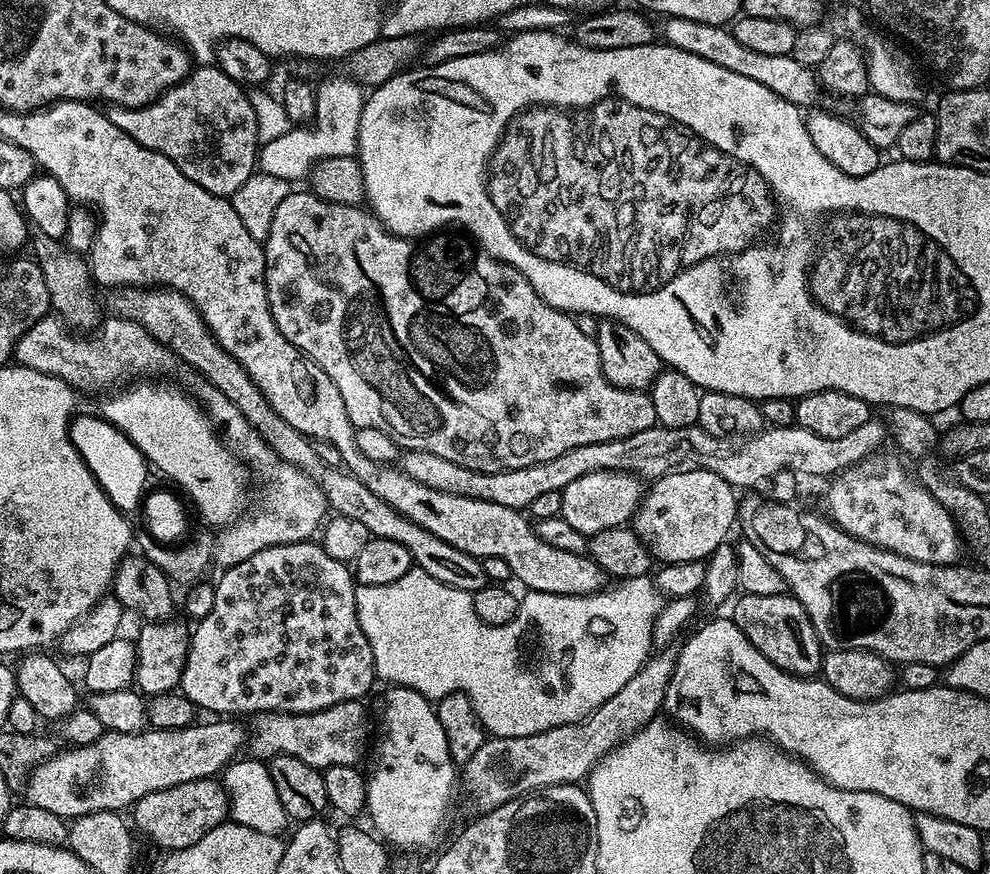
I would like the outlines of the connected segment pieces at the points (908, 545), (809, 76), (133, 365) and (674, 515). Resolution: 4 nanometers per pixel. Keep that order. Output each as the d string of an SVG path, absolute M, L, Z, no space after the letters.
M873 454L867 456L862 462L858 462L852 468L846 469L844 472L839 473L831 481L832 484L828 488L828 493L824 496L824 504L828 507L828 512L826 511L827 519L831 520L833 524L838 525L846 534L850 534L854 538L858 538L862 542L867 544L873 544L876 548L885 548L890 550L894 554L902 554L906 558L910 558L914 562L926 562L927 564L954 564L961 559L960 556L960 540L962 544L962 533L957 527L956 517L952 515L951 512L948 512L946 509L939 504L939 502L931 496L930 493L924 489L923 485L919 483L915 475L911 471L908 472L906 469L900 465L901 457L896 456L884 456L885 454Z
M667 17L663 22L665 24L664 28L662 24L662 36L665 43L674 45L680 50L686 50L687 53L697 54L700 58L714 62L715 65L725 67L731 73L751 78L796 107L811 107L810 104L814 103L822 94L819 79L813 69L796 62L792 56L755 53L754 50L740 45L732 35L731 29L723 25L698 23L693 19L676 17Z
M57 314L44 316L18 338L15 363L22 368L62 378L74 389L89 388L92 392L141 378L159 377L159 372L170 371L174 363L173 352L159 344L148 331L138 326L138 322L130 322L115 314L108 314L89 336L79 336L78 333Z
M690 470L686 474L666 474L660 480L651 481L650 487L645 491L636 515L630 521L630 527L633 532L640 535L640 540L648 545L649 552L657 561L664 564L681 564L682 562L694 562L695 560L707 561L708 555L717 548L719 544L725 543L729 539L728 531L737 523L737 503L738 492L731 484L728 484L722 478L718 478L718 474L710 474L710 470Z

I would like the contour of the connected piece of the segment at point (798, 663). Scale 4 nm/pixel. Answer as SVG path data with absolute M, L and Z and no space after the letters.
M744 594L731 605L731 608L730 618L736 623L738 630L742 630L742 634L746 634L746 638L750 638L752 645L762 650L762 654L766 654L766 658L770 658L774 666L789 672L792 676L809 678L815 677L821 671L824 652L802 602L798 602L790 594L783 596Z

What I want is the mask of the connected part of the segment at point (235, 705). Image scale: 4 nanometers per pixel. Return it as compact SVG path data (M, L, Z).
M299 540L289 544L270 546L266 550L258 550L258 554L250 554L246 562L238 562L234 566L223 569L219 573L220 581L214 584L214 606L210 614L202 618L191 629L188 641L188 657L186 666L182 670L179 692L190 702L194 702L197 709L204 708L208 714L219 714L224 718L244 718L257 712L317 712L326 710L338 702L347 700L360 700L372 688L372 683L377 683L376 667L374 666L374 654L370 650L370 642L366 642L366 634L362 634L362 626L358 622L358 610L356 609L356 589L358 587L354 572L345 561L338 558L330 558L326 554L323 543L312 540Z

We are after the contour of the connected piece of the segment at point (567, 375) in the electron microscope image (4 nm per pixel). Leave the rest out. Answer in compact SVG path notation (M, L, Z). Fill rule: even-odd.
M310 190L289 191L274 214L274 222L270 222L270 234L262 243L268 305L274 322L294 347L301 348L305 356L330 374L334 386L338 386L338 394L342 394L342 402L346 402L346 414L350 414L350 422L355 428L382 430L390 434L401 449L438 454L438 458L446 458L446 462L454 462L470 470L505 472L522 470L522 466L534 466L538 462L550 462L550 458L558 458L558 454L566 454L566 450L574 450L574 446L630 438L634 434L642 434L642 430L657 427L651 395L647 391L635 392L611 384L606 374L602 374L595 339L582 334L569 313L559 312L547 304L536 293L534 286L530 286L527 278L514 270L514 266L496 260L488 252L477 250L471 243L463 244L456 236L440 235L444 234L429 235L423 242L393 236L371 211L360 206L320 200Z

